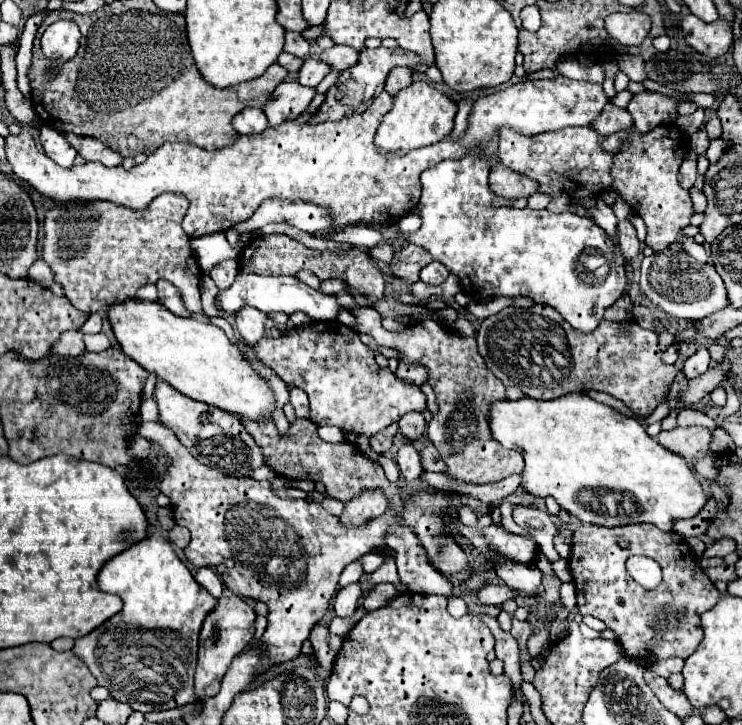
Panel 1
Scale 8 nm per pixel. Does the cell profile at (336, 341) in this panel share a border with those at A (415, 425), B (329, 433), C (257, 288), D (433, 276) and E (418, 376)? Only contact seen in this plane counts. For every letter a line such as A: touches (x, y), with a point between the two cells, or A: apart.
A: touches (410, 411)
B: touches (333, 425)
C: touches (324, 320)
D: apart
E: touches (406, 380)

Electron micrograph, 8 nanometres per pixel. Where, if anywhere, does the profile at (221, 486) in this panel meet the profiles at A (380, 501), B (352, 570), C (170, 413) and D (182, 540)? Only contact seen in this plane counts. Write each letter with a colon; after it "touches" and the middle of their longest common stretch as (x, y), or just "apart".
A: touches (365, 521)
B: touches (342, 570)
C: touches (194, 456)
D: touches (188, 531)

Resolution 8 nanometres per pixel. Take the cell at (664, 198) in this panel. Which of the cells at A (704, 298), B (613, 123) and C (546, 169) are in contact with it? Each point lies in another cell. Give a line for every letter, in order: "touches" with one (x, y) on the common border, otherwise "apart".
A: touches (694, 258)
B: touches (620, 130)
C: touches (612, 160)

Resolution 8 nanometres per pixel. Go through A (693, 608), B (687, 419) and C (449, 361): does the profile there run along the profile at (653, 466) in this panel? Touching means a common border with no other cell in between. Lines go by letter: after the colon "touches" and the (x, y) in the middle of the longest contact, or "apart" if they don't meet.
A: touches (629, 523)
B: apart
C: touches (498, 440)

